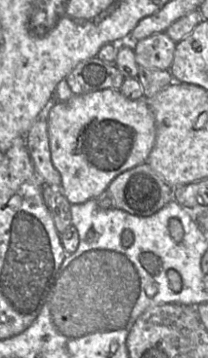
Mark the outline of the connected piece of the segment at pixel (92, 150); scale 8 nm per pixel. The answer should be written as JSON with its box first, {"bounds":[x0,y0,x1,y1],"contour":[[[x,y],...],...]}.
{"bounds":[45,89,156,204],"contour":[[[104,89],[95,92],[89,92],[82,95],[72,95],[67,101],[52,101],[45,112],[48,125],[48,138],[50,144],[50,154],[53,166],[59,172],[61,177],[61,188],[70,204],[81,204],[90,199],[96,199],[112,180],[119,174],[147,162],[149,154],[154,146],[156,139],[155,118],[146,99],[129,100],[120,90]]]}

